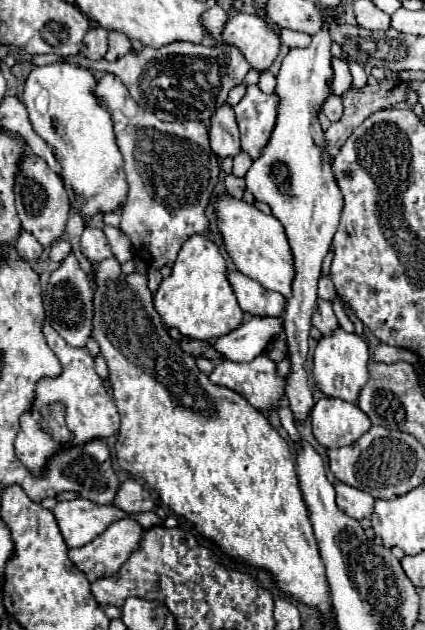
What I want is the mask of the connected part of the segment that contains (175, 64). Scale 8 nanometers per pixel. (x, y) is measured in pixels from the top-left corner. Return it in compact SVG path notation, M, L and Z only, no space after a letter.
M173 42L163 48L143 46L139 52L129 52L119 60L87 60L85 56L69 56L65 58L77 66L111 72L123 80L129 94L135 102L145 110L153 112L159 120L207 120L213 112L225 104L227 94L233 86L241 84L245 74L251 70L249 62L235 46L221 44L217 48L205 44L189 44L189 42Z

